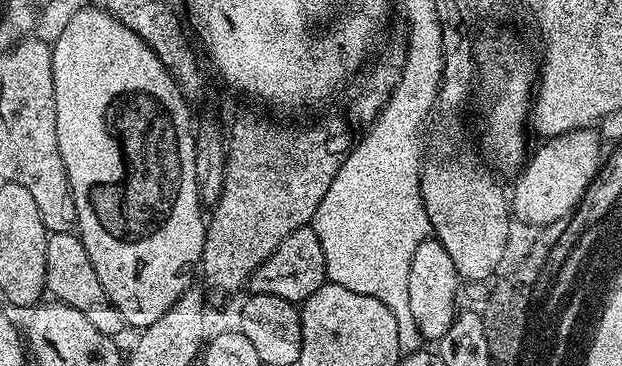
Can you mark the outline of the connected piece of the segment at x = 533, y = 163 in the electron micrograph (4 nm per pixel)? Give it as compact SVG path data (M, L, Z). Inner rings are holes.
M593 126L558 135L541 145L543 147L535 155L533 152L529 156L517 176L519 179L514 187L514 195L512 191L513 214L534 227L546 227L549 223L561 224L584 197L604 158L604 140Z

